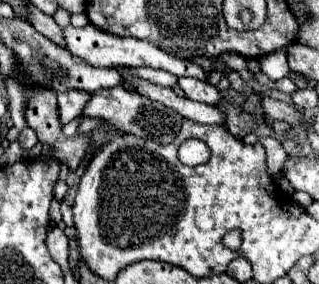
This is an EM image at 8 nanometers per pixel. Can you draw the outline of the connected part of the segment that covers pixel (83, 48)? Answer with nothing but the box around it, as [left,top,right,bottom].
[64,24,204,78]

